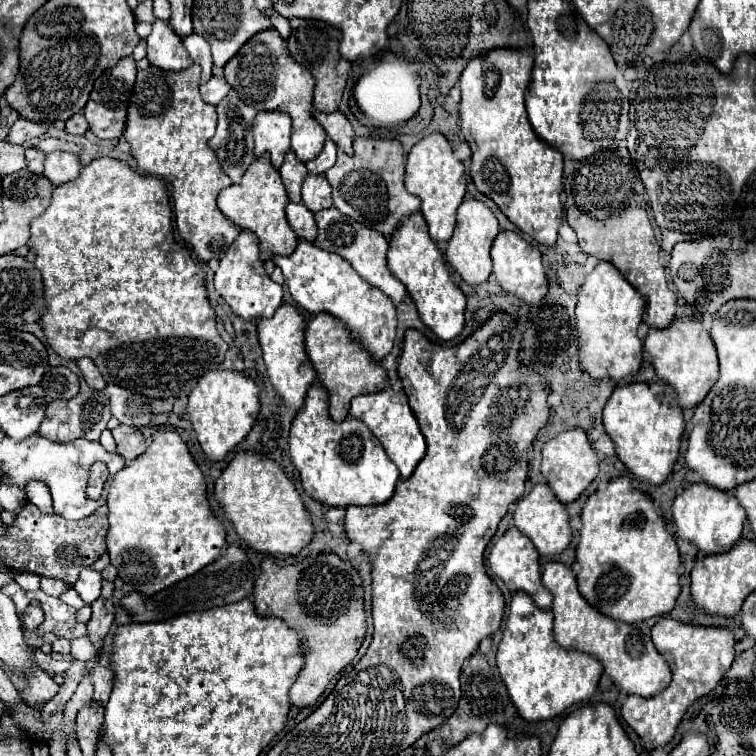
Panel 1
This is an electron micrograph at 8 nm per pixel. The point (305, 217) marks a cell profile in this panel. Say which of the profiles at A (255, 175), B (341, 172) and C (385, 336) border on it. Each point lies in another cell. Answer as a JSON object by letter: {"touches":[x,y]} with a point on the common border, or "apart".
{"A":{"touches":[289,223]},"B":"apart","C":{"touches":[306,239]}}

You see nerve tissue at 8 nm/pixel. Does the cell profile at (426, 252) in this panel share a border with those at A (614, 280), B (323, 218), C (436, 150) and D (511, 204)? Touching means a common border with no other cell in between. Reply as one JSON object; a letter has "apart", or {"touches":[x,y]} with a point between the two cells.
{"A":"apart","B":{"touches":[391,269]},"C":{"touches":[428,227]},"D":"apart"}

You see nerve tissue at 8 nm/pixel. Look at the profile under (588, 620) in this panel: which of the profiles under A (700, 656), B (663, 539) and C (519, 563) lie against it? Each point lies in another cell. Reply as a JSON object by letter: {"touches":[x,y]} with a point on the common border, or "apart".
{"A":{"touches":[667,664]},"B":{"touches":[600,610]},"C":{"touches":[547,588]}}

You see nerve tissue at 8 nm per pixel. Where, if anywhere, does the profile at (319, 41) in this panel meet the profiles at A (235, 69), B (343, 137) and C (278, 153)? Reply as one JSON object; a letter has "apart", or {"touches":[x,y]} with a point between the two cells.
{"A":{"touches":[305,68]},"B":{"touches":[325,111]},"C":"apart"}

